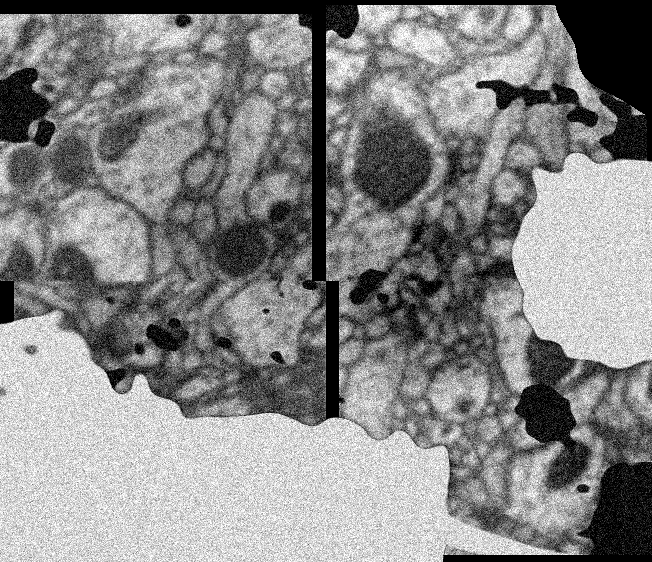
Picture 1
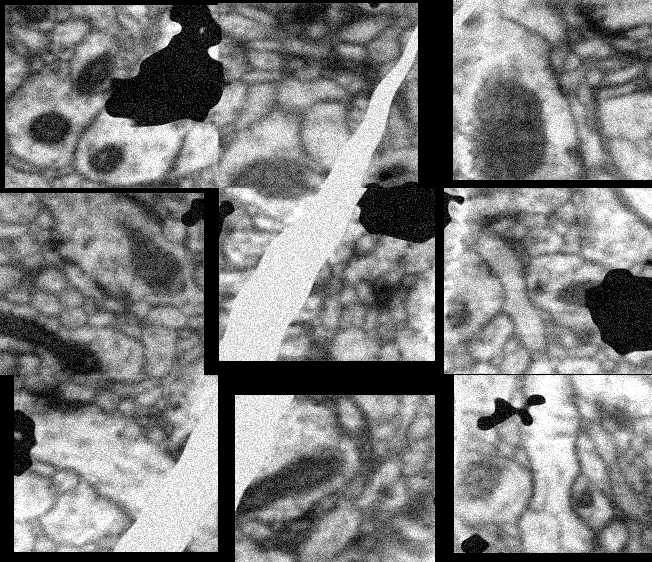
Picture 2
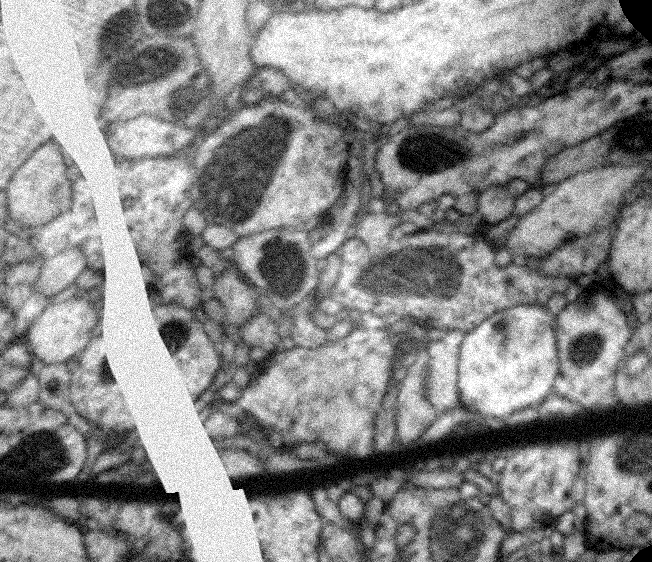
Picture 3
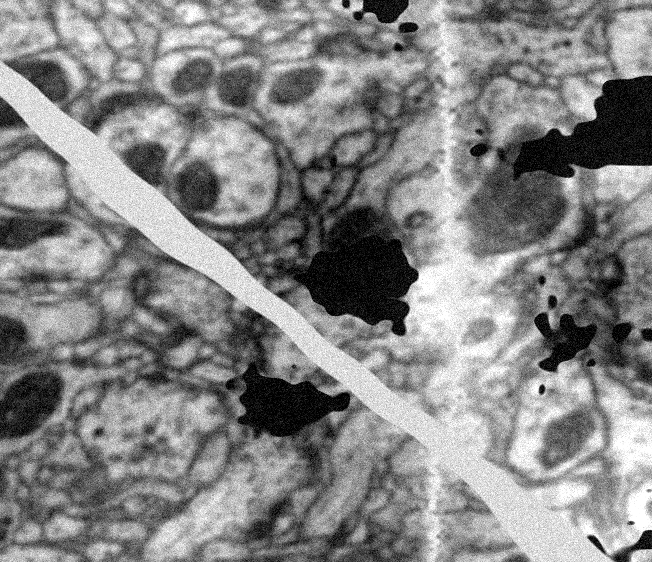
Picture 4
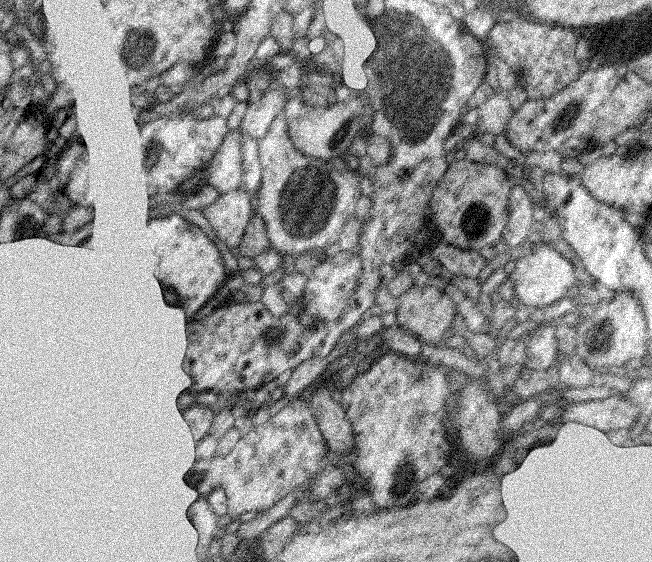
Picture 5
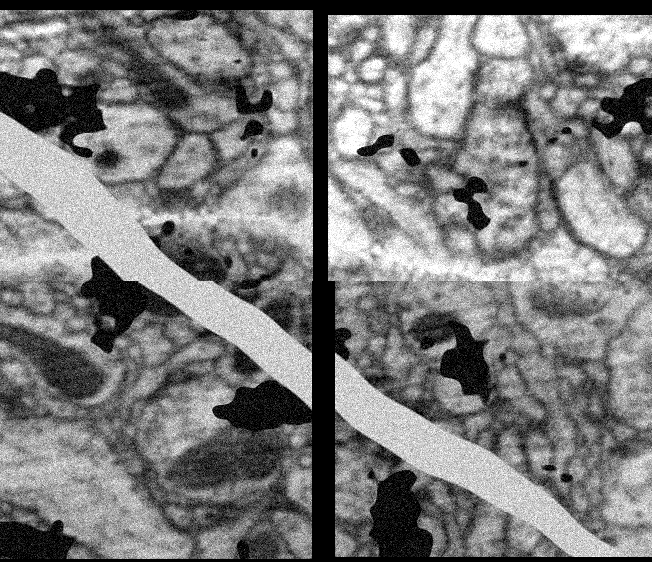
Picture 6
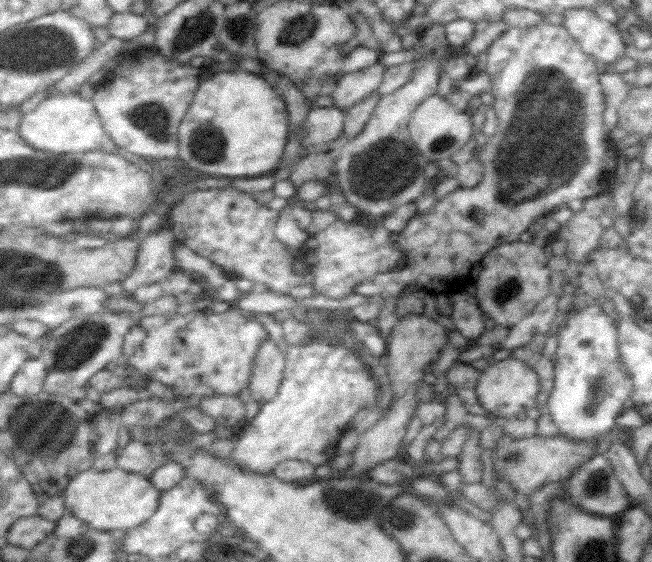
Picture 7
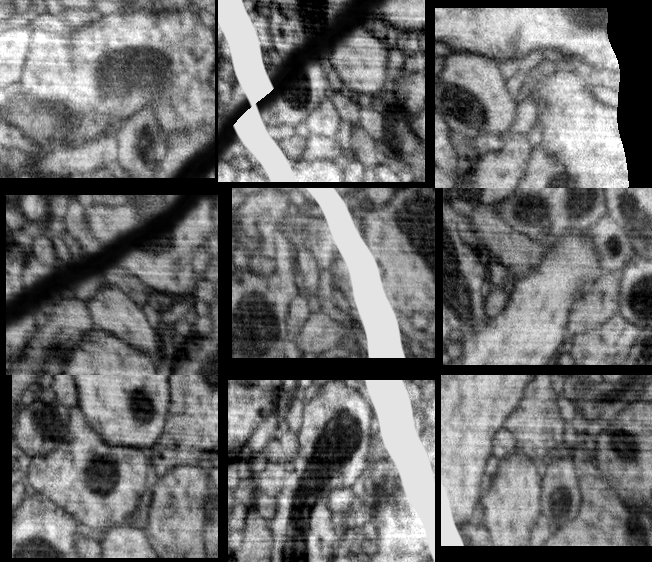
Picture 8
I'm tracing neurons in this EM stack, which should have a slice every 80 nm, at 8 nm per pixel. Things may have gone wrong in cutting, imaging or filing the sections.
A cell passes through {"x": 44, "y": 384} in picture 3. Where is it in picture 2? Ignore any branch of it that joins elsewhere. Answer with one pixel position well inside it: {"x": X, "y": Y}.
{"x": 486, "y": 347}

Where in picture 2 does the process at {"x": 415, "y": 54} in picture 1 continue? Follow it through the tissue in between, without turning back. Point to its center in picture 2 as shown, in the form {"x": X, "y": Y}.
{"x": 534, "y": 14}

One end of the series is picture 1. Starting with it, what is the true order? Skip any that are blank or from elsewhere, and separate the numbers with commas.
1, 4, 7, 5, 2, 8, 6, 3

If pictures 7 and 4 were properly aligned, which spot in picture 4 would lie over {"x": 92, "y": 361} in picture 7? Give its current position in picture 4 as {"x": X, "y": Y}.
{"x": 34, "y": 422}

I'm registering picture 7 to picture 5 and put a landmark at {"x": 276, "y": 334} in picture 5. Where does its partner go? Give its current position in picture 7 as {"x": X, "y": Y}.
{"x": 270, "y": 248}

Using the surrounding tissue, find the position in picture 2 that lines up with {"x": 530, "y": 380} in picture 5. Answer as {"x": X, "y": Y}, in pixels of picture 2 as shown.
{"x": 407, "y": 519}

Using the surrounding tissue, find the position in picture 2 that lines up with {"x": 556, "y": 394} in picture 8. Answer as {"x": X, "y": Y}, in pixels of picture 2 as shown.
{"x": 106, "y": 536}

